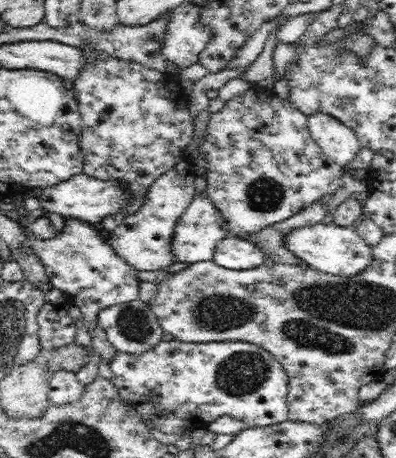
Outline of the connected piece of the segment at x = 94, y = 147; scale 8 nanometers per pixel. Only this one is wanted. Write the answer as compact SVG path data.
M84 37L84 41L80 41L80 45L77 46L81 55L81 67L80 71L76 73L76 77L73 79L73 87L71 88L71 97L74 97L77 103L77 111L80 114L81 123L81 135L82 141L80 141L81 155L83 156L84 166L83 174L96 179L97 181L104 181L104 183L112 183L113 187L121 193L121 205L117 207L113 213L102 217L102 227L112 233L128 216L136 215L143 208L144 201L149 193L149 189L154 185L156 180L164 176L168 171L175 168L179 161L184 158L184 149L190 145L194 135L194 125L192 119L192 113L188 110L189 95L184 92L184 88L180 86L178 77L153 67L146 66L143 63L137 61L124 60L113 55L104 53L98 45L95 45L94 41L90 40L91 37Z

